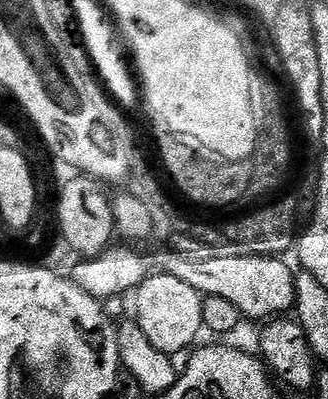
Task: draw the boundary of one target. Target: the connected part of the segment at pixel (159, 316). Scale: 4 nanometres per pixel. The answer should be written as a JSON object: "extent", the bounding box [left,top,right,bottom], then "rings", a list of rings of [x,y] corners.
{"extent":[135,272,203,355],"rings":[[[154,272],[135,290],[137,297],[137,314],[135,320],[143,327],[143,335],[151,339],[151,347],[170,355],[178,355],[200,333],[203,333],[203,300],[191,283],[183,283],[183,279],[175,279],[169,273]]]}

